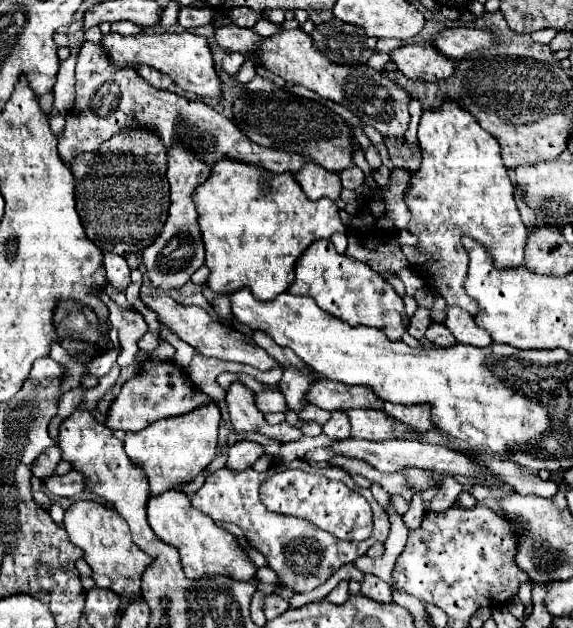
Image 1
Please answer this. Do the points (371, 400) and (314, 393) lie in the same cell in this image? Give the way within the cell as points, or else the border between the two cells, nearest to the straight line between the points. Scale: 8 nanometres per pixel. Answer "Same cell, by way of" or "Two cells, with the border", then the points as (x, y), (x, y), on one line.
Same cell, by way of (345, 397)

